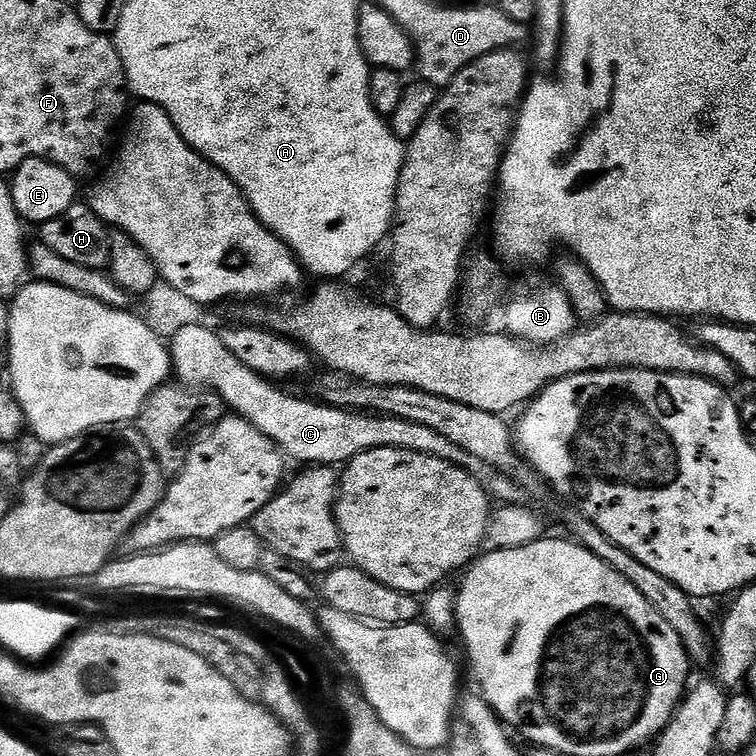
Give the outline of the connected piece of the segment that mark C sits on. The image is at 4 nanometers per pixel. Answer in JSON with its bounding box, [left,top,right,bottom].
[170,324,481,474]

